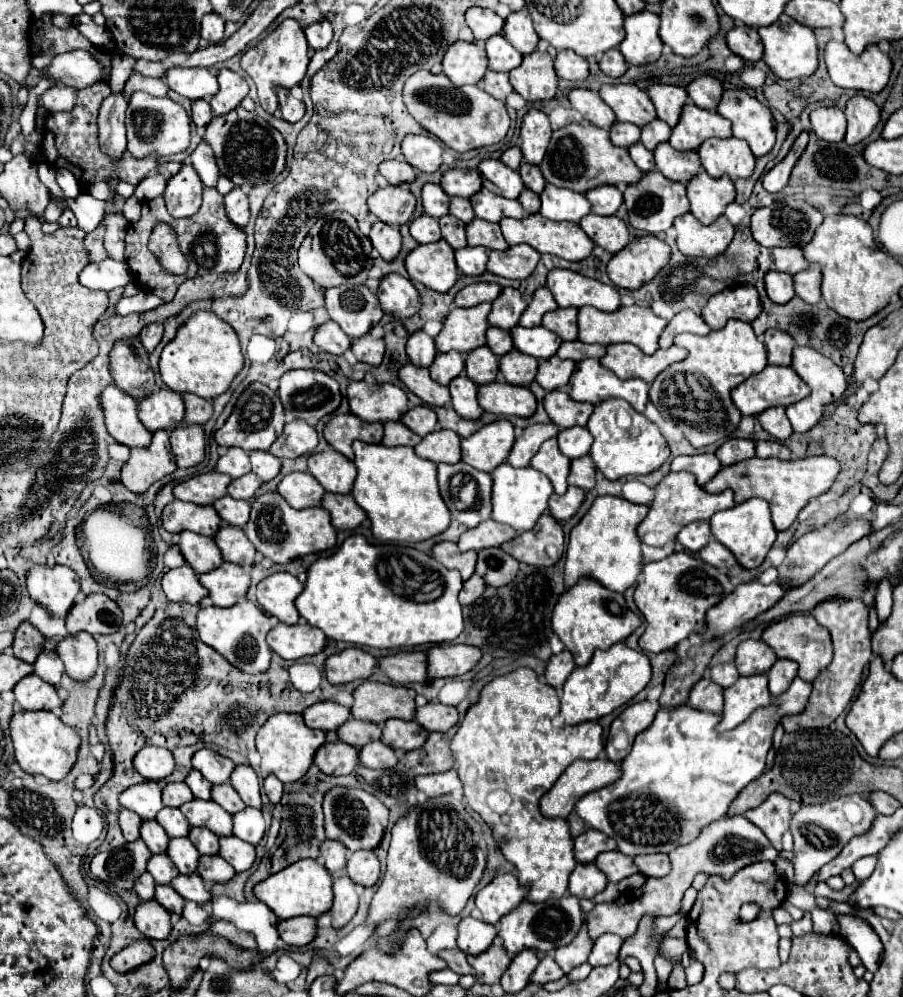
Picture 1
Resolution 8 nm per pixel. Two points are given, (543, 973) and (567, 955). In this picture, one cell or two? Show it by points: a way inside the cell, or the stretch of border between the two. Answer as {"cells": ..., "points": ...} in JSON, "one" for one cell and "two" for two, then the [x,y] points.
{"cells":"two","points":[[552,952],[555,961],[560,965],[560,968],[564,971],[565,975]]}

